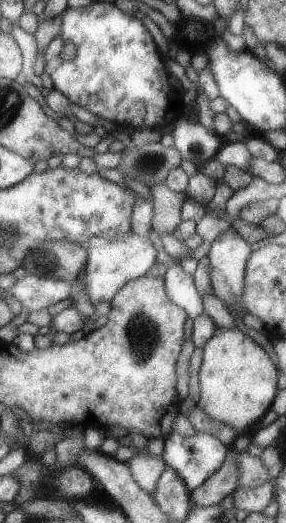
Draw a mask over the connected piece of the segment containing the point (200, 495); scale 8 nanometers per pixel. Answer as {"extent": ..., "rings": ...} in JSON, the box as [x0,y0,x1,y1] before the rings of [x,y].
{"extent":[189,449,240,505],"rings":[[[231,449],[225,454],[219,469],[209,476],[199,487],[189,491],[192,505],[217,505],[223,497],[238,487],[238,455],[240,453]]]}

